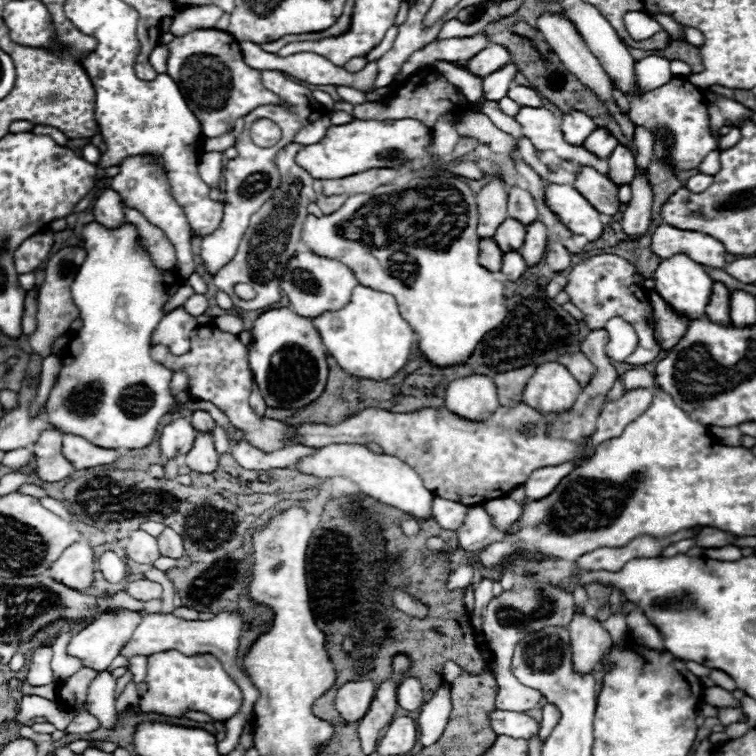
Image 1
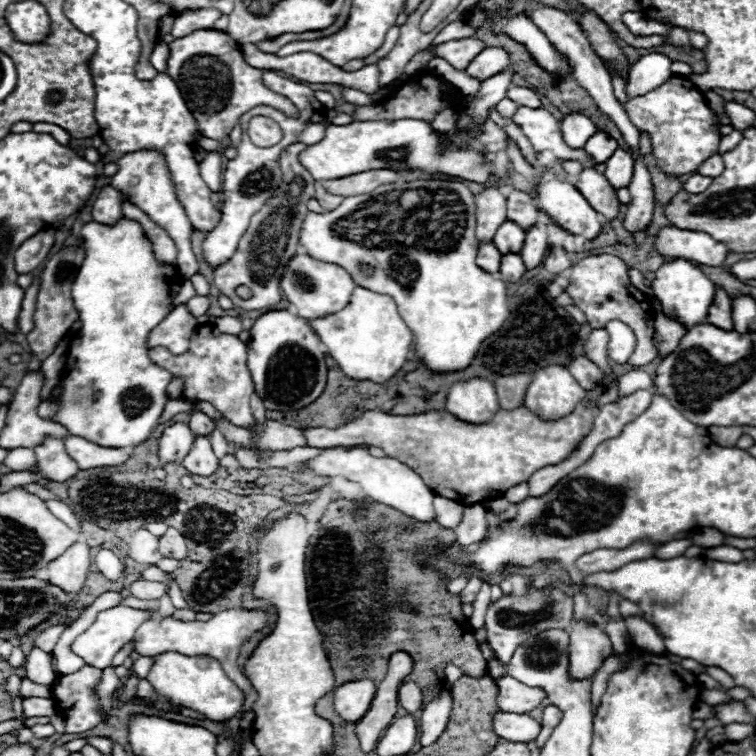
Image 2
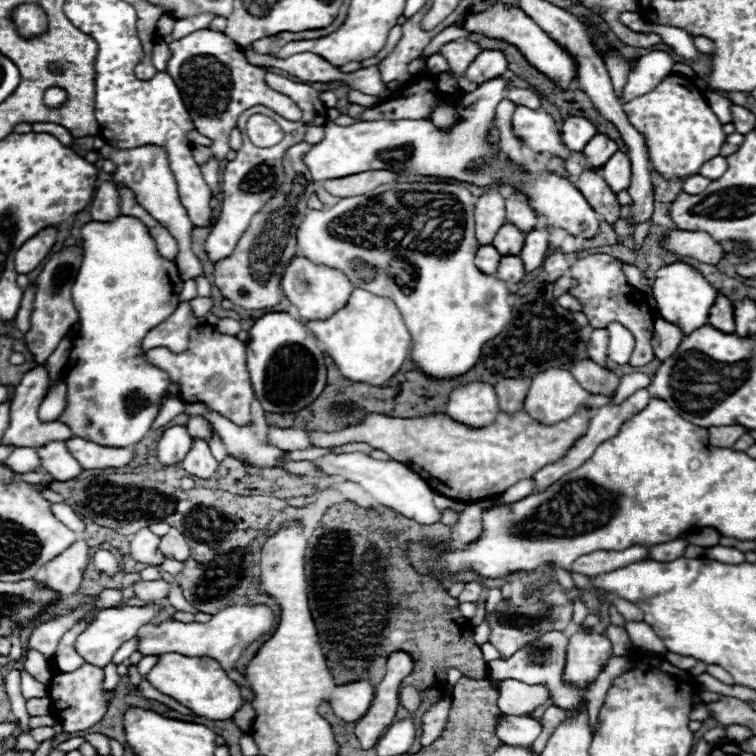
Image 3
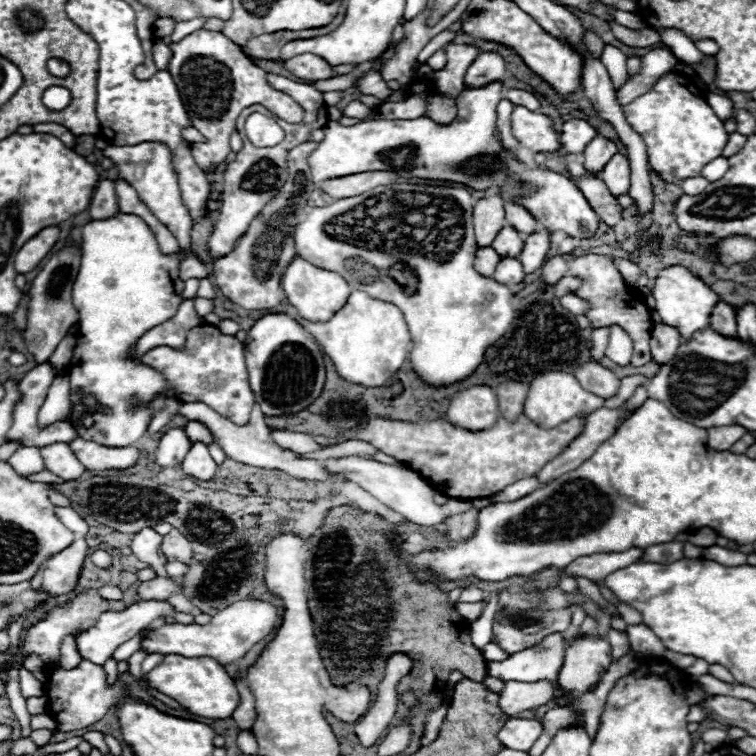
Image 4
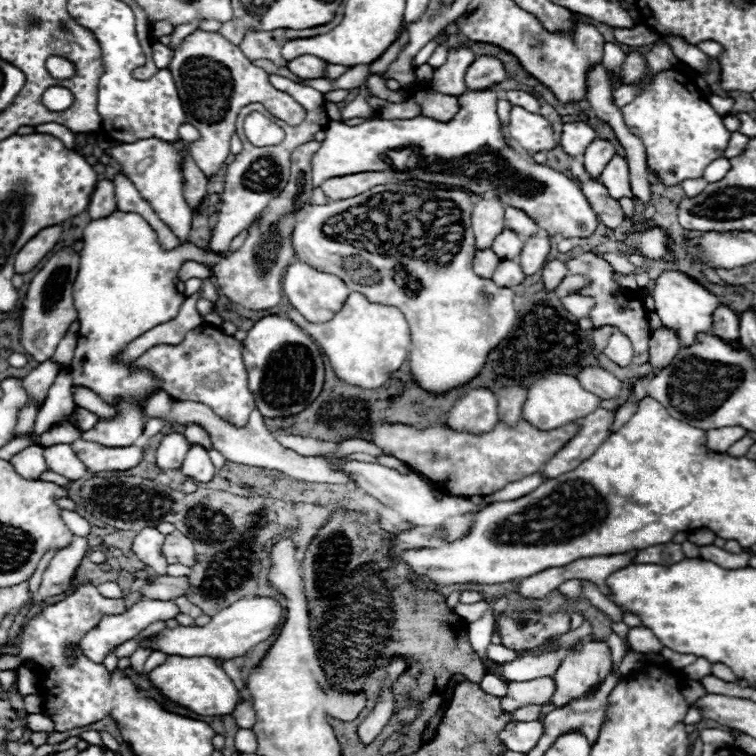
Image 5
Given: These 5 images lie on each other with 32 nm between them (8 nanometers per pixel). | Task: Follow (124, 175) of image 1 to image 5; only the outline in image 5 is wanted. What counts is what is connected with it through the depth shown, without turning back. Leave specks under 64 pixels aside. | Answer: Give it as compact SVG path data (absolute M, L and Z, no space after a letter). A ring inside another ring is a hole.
M146 138L146 140L114 146L114 148L106 150L110 156L114 156L120 162L122 172L126 176L130 176L130 180L134 182L138 192L142 192L142 196L150 202L150 206L156 210L156 214L166 224L170 224L172 232L180 238L180 242L188 240L188 232L190 232L190 224L192 224L192 208L184 200L184 174L182 174L182 170L178 170L178 158L176 158L178 156L176 152L182 152L184 148L186 148L186 144L182 140L166 142L166 140L158 140L158 138ZM184 262L184 264L182 264L182 268L178 270L178 280L186 282L190 276L198 276L198 278L210 278L210 276L212 276L212 272L210 272L206 266L198 264L198 262Z

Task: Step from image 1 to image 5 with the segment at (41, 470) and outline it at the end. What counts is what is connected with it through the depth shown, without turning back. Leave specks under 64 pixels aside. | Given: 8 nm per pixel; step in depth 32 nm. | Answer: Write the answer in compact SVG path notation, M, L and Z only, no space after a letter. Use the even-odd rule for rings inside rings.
M54 444L54 446L45 447L43 454L46 456L48 468L60 476L78 480L88 472L86 466L82 464L82 460L78 460L78 456L70 444Z

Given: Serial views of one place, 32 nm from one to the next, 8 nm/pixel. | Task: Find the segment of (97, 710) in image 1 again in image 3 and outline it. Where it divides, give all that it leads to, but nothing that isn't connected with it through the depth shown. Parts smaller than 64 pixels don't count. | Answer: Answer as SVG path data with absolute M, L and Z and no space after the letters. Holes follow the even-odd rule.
M110 662L110 664L106 664L104 666L104 688L108 690L112 690L112 688L116 688L116 684L120 682L120 676L118 676L118 672L116 672L116 664L114 662Z

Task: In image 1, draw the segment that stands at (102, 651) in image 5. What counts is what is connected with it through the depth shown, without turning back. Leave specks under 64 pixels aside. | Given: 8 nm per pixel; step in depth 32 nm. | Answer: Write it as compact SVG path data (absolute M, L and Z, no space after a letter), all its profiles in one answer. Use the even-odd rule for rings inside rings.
M114 608L106 614L100 614L94 624L90 624L86 630L82 630L80 634L76 634L72 638L72 642L68 644L68 654L80 658L84 662L84 666L102 672L110 666L110 662L116 658L120 648L130 640L132 632L140 624L140 620L142 620L142 614L138 610L128 610L128 608Z

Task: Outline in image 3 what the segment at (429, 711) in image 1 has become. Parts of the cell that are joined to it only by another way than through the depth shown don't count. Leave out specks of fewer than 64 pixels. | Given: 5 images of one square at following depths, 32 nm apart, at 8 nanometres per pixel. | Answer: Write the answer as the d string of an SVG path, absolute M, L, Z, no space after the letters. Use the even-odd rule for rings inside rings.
M442 697L440 702L436 702L426 714L424 714L424 724L422 724L422 735L420 743L422 746L429 746L440 736L442 728L446 724L448 712L451 706L451 699L449 697Z

